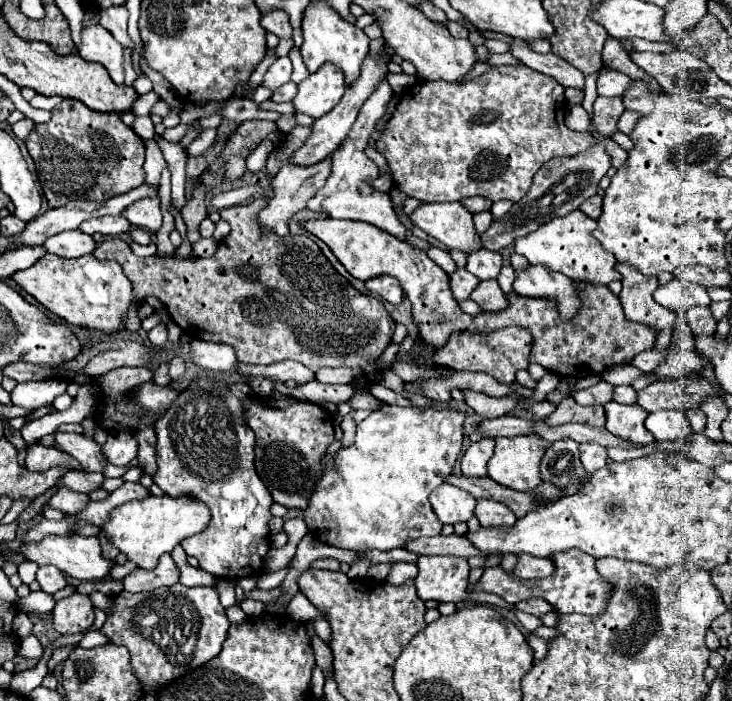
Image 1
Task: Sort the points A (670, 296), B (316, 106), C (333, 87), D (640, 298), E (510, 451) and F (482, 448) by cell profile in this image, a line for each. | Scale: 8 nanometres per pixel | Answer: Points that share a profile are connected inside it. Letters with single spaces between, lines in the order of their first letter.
A
B C
D
E
F

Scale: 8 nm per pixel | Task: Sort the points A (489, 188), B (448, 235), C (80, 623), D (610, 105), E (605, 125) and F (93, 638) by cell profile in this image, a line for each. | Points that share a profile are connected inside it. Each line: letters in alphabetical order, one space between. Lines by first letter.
A
B
C
D E
F

